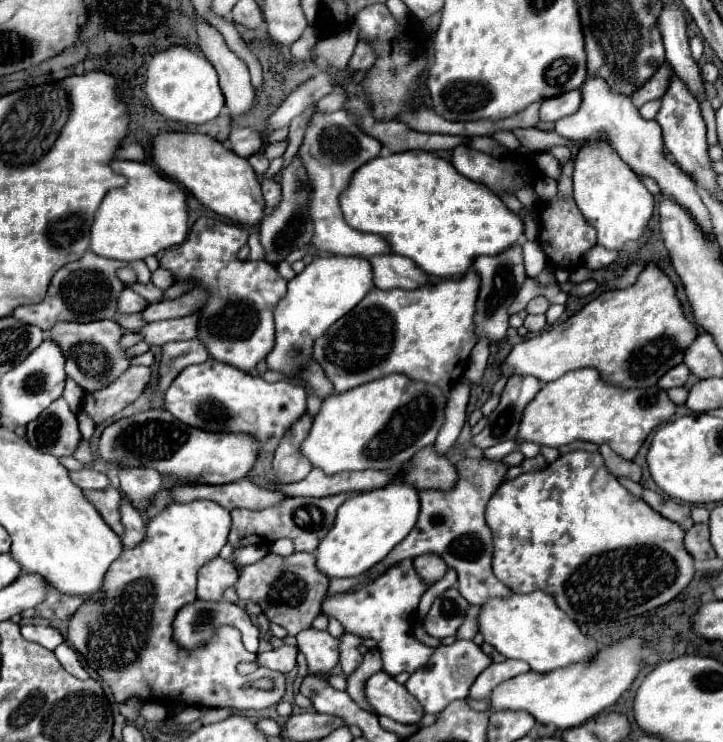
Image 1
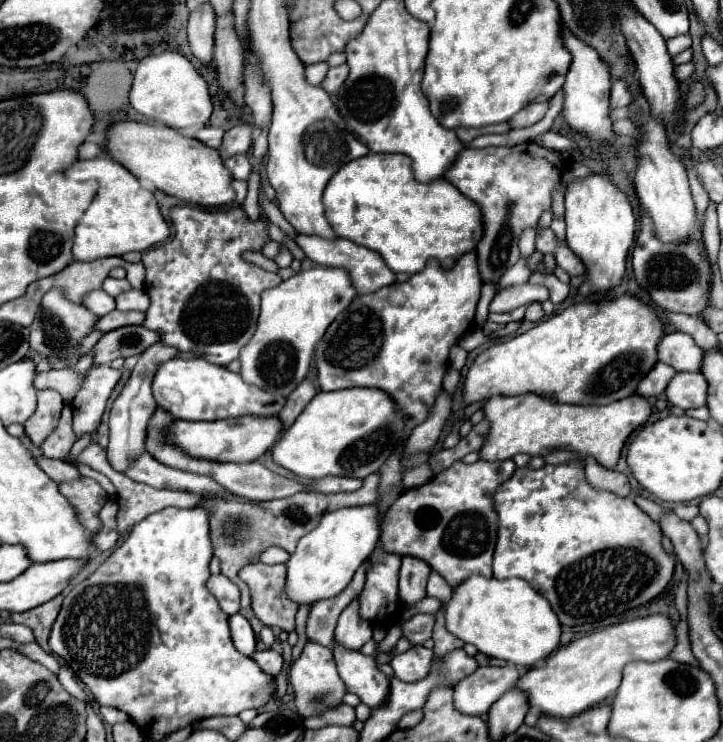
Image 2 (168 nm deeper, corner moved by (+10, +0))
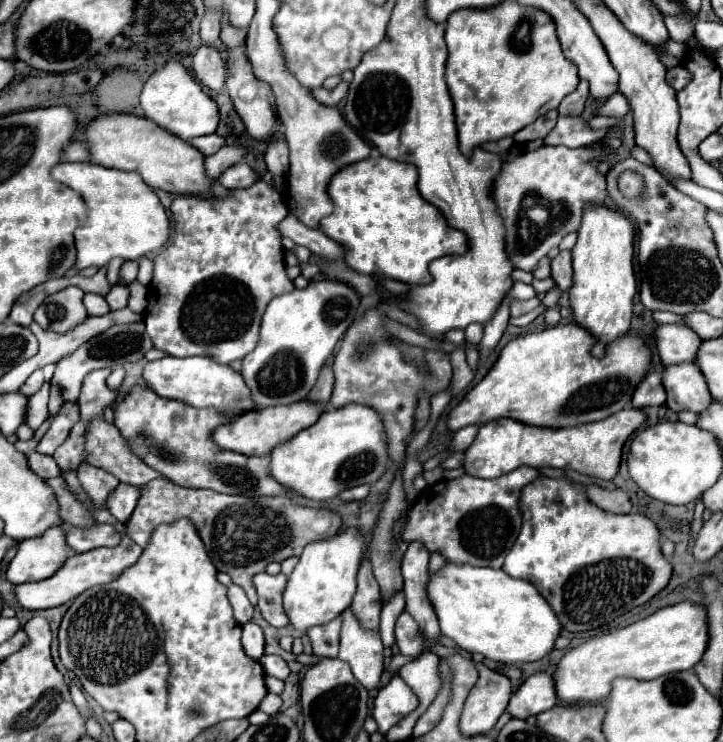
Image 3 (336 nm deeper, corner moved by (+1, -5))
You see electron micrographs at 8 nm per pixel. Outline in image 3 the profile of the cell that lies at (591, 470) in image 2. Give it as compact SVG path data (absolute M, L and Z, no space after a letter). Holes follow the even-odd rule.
M589 485L587 497L609 513L631 513L631 497L625 489L605 489L597 485Z

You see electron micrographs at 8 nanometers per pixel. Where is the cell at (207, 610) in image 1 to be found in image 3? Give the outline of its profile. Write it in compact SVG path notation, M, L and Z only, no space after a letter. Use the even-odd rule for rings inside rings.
M253 621L245 623L245 625L243 625L243 649L245 649L245 653L247 653L251 659L259 661L261 655L263 655L263 645L265 645L265 641L263 641L263 631L261 631L261 627L255 625Z

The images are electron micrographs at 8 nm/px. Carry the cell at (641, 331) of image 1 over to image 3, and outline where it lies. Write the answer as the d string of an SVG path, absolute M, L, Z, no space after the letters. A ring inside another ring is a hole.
M577 323L547 327L545 331L529 333L509 341L501 349L489 373L463 397L463 401L457 407L451 409L449 421L447 421L449 429L459 431L461 427L467 427L473 423L487 423L501 417L511 417L521 423L541 425L541 427L573 427L573 425L605 419L629 407L633 391L645 379L651 367L651 349L647 341L633 331L627 331L625 335L605 345L607 349L603 357L593 357L591 347L595 345L595 341L597 339Z

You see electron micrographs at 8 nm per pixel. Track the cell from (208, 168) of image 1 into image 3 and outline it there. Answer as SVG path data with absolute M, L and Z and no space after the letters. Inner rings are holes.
M127 113L101 115L89 123L87 139L91 143L93 163L121 171L135 171L153 189L177 195L211 195L211 187L217 183L205 173L205 155L199 149L155 125L147 117Z

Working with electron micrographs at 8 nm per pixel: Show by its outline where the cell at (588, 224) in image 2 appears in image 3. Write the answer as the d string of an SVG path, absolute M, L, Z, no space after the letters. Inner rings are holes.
M593 203L583 209L579 237L571 249L575 279L569 289L569 301L575 323L599 339L591 351L593 355L603 355L609 341L629 331L633 297L637 293L637 281L633 275L633 239L635 225L627 215Z

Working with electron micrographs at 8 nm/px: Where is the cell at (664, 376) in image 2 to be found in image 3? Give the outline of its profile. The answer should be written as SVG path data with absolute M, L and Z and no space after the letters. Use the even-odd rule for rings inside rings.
M653 369L645 381L641 381L641 385L637 387L637 393L633 395L633 407L649 407L649 405L665 405L667 401L667 393L663 387L663 371L661 369Z

